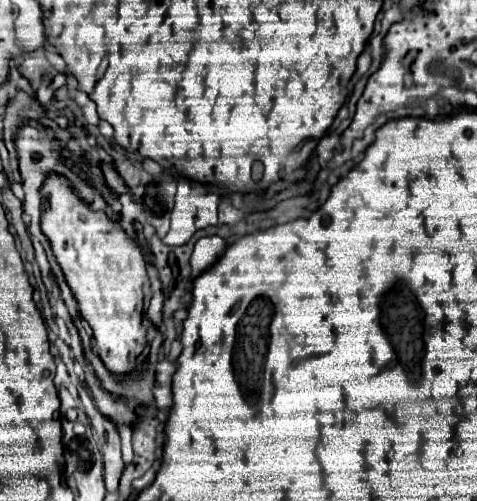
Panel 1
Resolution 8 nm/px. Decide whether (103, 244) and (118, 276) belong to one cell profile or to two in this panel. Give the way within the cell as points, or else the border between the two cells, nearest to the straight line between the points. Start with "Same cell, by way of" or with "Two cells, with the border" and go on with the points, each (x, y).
Same cell, by way of (113, 259)

